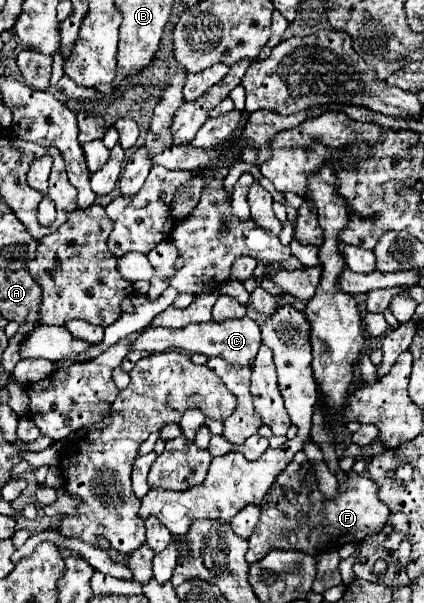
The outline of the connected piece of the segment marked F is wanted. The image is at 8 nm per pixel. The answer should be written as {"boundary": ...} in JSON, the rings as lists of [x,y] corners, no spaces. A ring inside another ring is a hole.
{"boundary":[[[298,453],[292,463],[276,477],[274,485],[266,493],[260,509],[262,517],[254,527],[254,533],[248,539],[246,561],[254,563],[262,559],[272,549],[296,549],[309,555],[316,555],[326,549],[336,549],[344,543],[360,543],[372,533],[382,531],[390,509],[378,499],[380,485],[368,477],[348,475],[348,481],[340,485],[340,493],[332,501],[324,501],[322,495],[310,495],[310,487],[304,485],[304,475],[310,471],[310,461],[304,453]],[[306,513],[308,521],[300,521],[300,515]]]}

